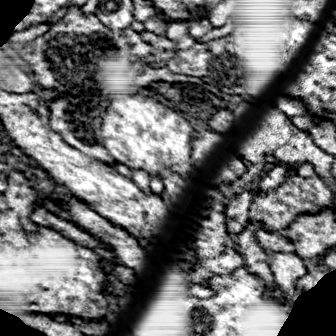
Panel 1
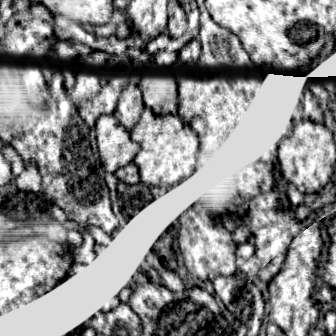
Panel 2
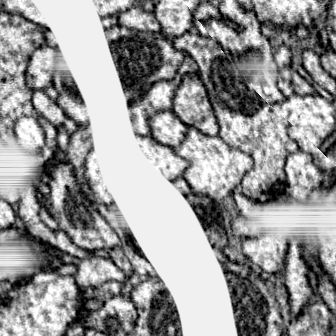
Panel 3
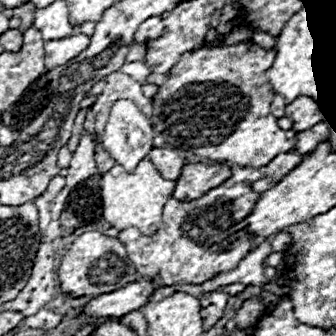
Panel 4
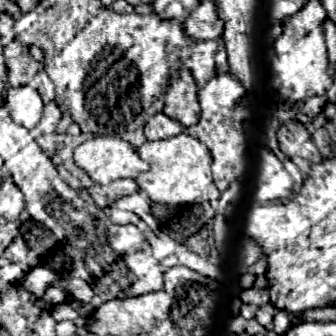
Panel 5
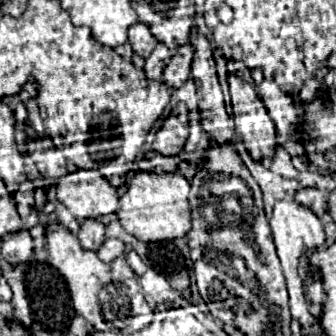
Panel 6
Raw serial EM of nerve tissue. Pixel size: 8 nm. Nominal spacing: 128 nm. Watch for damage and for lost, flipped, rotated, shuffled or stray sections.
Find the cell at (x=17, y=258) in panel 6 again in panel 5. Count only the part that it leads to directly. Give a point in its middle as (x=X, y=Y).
(x=9, y=202)

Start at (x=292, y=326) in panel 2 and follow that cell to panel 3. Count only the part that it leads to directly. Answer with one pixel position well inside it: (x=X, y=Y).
(x=297, y=278)

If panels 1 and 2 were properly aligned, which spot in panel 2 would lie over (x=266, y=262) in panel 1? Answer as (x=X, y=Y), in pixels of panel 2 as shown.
(x=199, y=8)

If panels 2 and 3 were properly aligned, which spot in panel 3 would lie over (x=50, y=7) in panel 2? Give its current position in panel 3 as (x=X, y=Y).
(x=35, y=23)

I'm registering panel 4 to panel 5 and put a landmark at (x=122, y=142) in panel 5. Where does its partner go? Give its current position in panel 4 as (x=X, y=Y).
(x=143, y=136)

